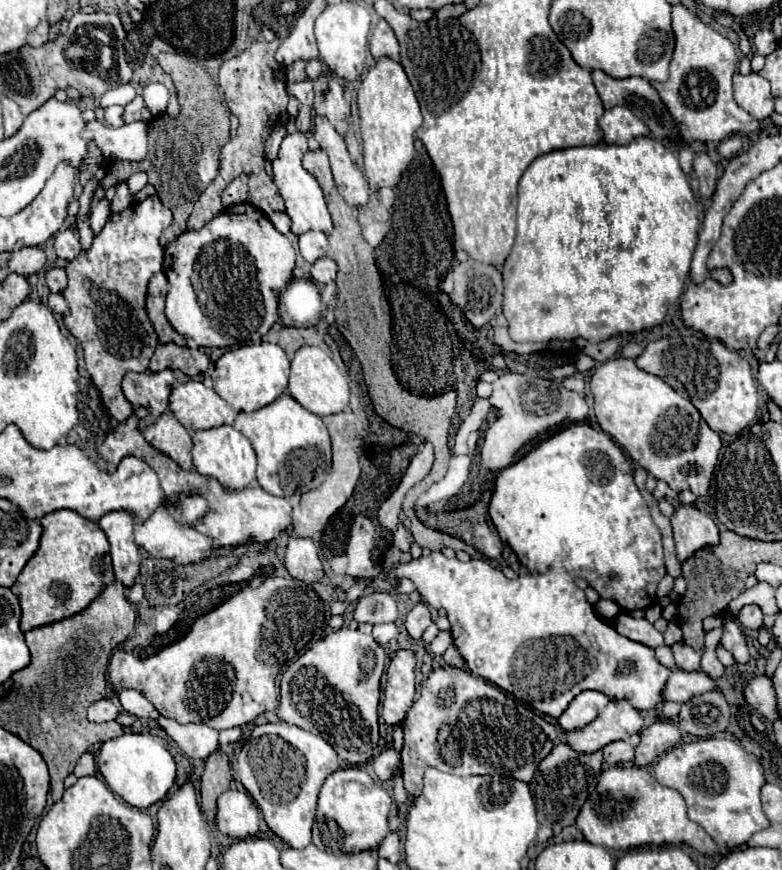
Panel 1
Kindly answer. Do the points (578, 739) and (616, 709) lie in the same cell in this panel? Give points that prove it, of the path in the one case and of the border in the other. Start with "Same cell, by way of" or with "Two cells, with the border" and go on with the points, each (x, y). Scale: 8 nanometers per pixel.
Same cell, by way of (605, 732)

